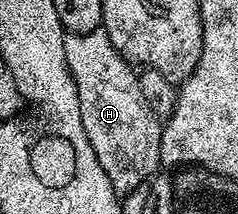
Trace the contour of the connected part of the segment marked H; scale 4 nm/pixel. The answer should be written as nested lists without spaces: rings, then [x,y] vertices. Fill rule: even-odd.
[[[98,29],[84,35],[67,33],[63,36],[63,44],[65,61],[81,101],[85,133],[116,195],[126,197],[133,189],[144,186],[148,182],[146,179],[150,180],[161,166],[161,120],[145,103],[139,76],[132,64],[109,41],[106,31]]]

